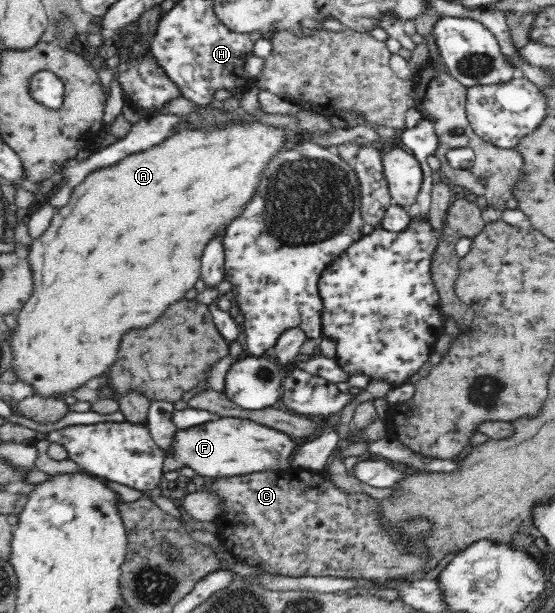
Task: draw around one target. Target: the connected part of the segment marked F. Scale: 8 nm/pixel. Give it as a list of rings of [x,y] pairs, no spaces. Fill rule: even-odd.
[[[218,417],[191,428],[178,429],[173,452],[165,453],[163,472],[177,471],[184,466],[193,468],[202,476],[227,478],[261,471],[291,470],[289,456],[299,441],[281,434],[273,428],[265,428],[249,419]]]

